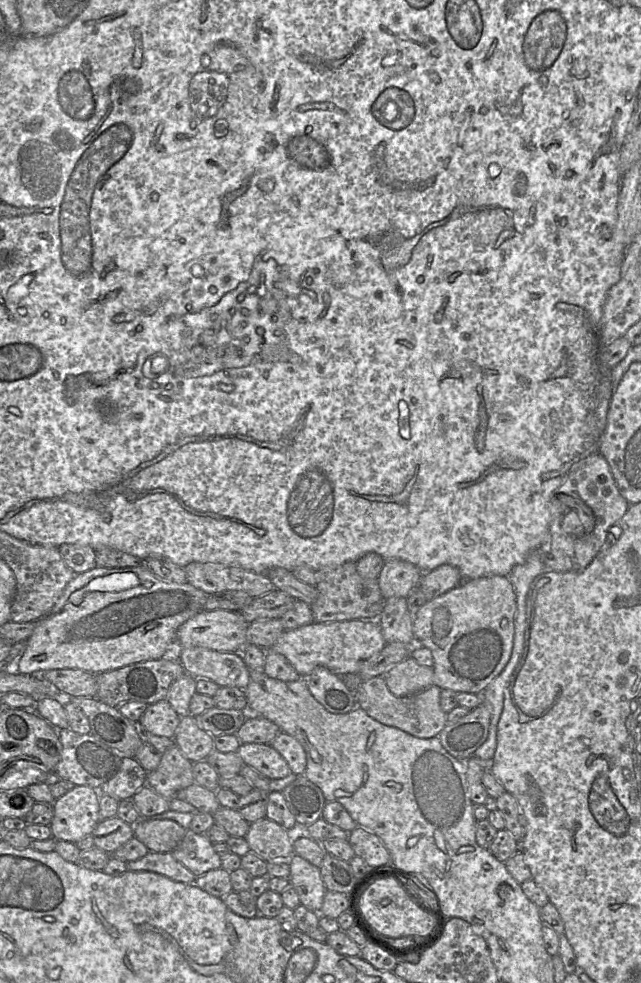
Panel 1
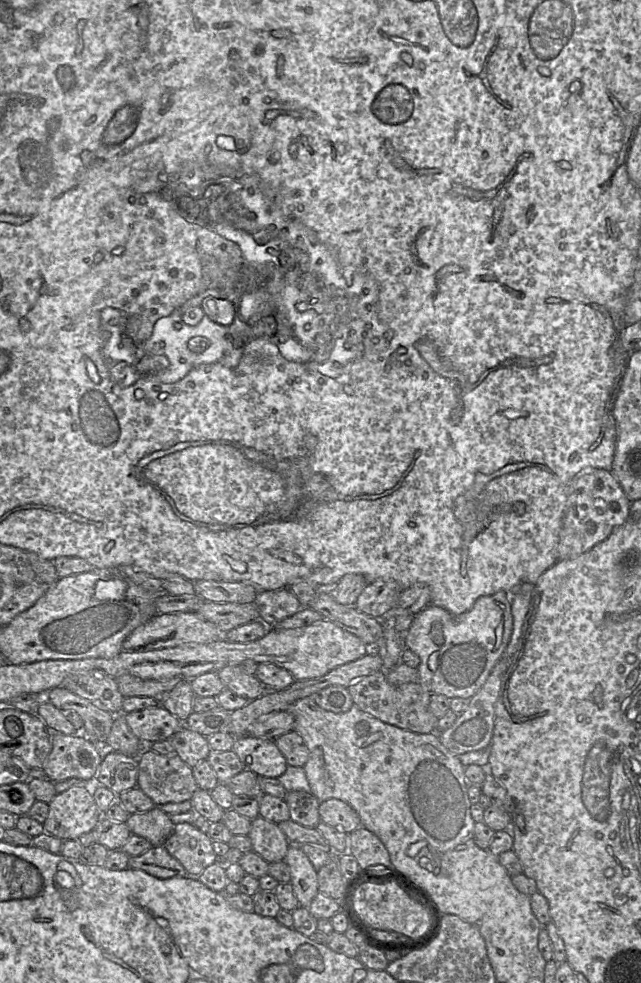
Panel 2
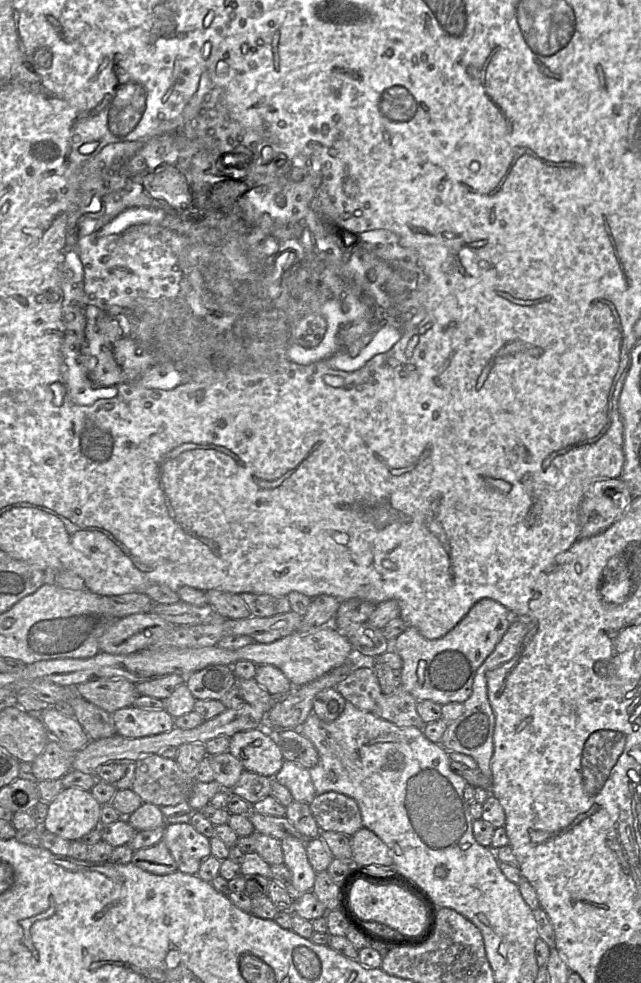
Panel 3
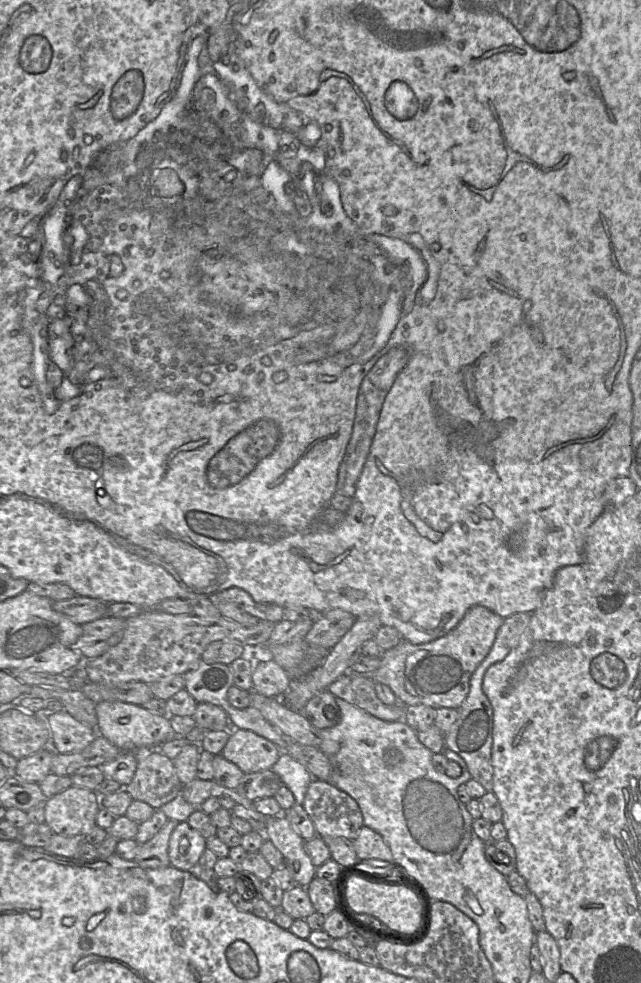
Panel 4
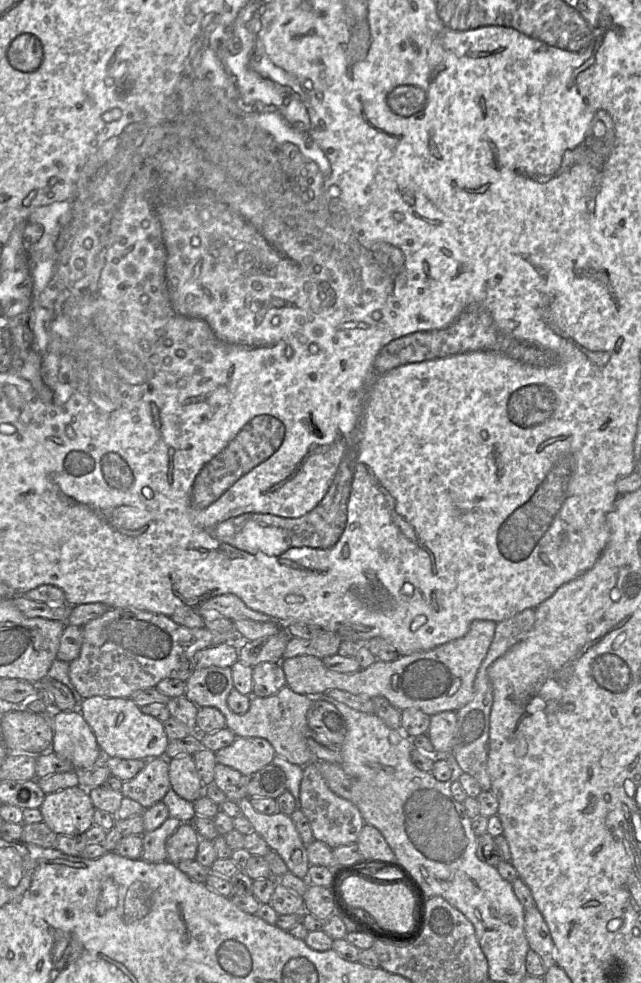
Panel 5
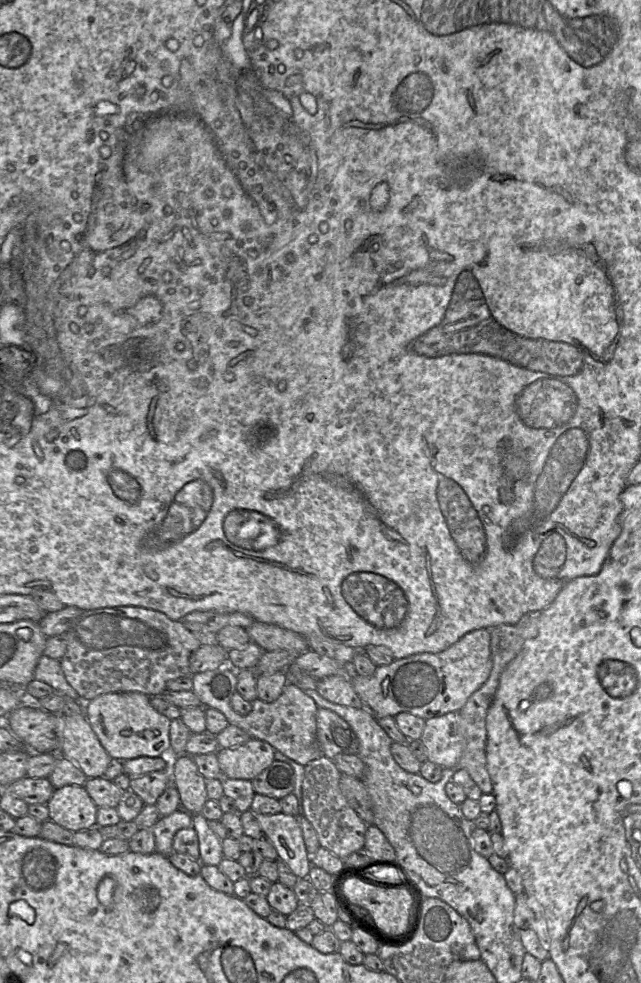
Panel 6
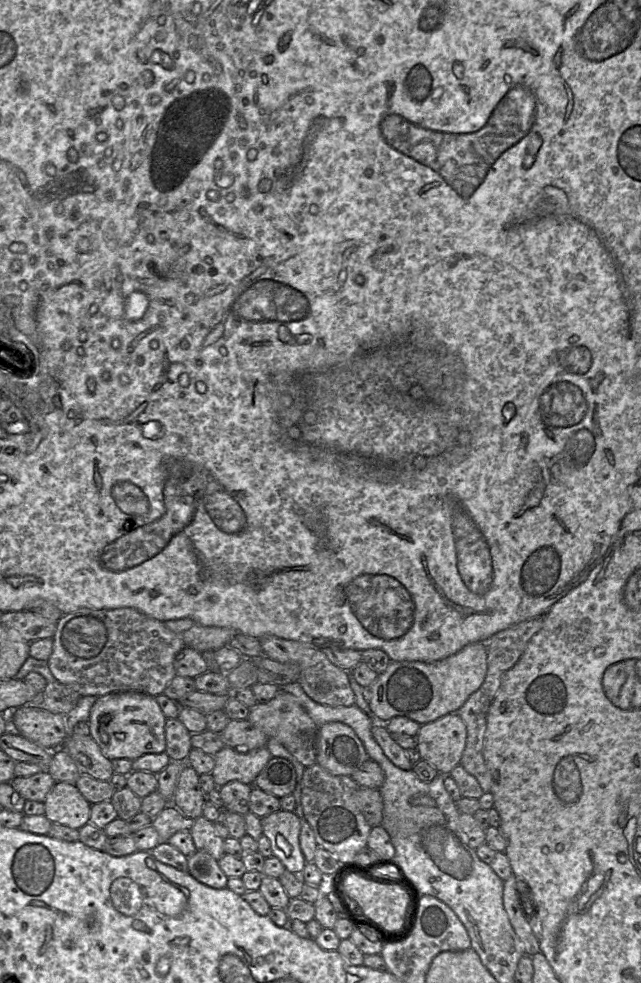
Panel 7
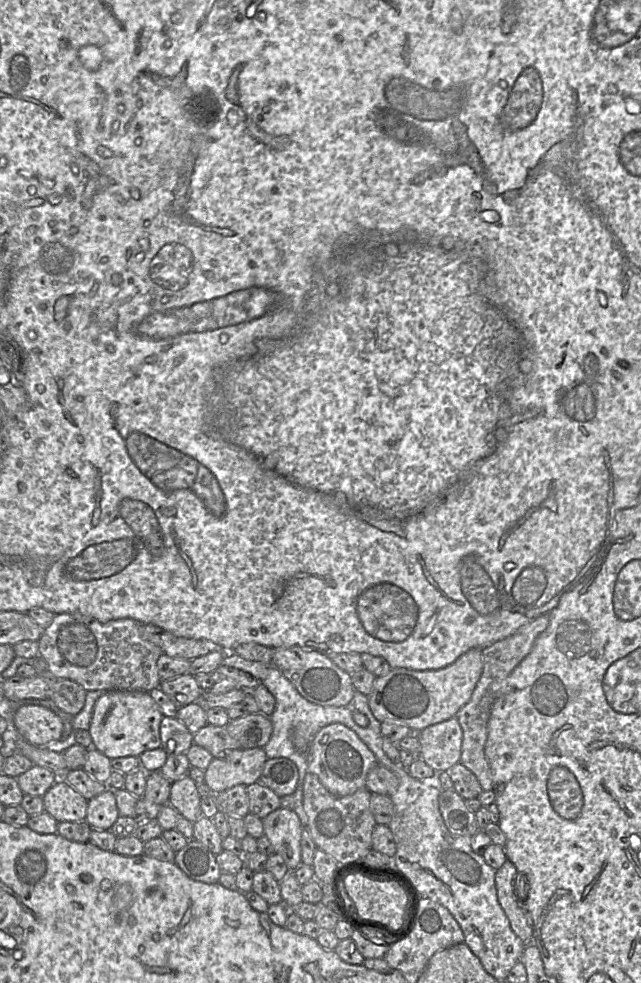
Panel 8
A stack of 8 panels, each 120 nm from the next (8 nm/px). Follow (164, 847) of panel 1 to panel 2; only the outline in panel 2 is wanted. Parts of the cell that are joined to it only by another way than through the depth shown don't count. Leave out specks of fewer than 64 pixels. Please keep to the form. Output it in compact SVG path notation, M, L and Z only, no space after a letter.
M157 806L147 812L130 814L126 824L132 834L145 838L152 846L163 845L175 826L170 816Z

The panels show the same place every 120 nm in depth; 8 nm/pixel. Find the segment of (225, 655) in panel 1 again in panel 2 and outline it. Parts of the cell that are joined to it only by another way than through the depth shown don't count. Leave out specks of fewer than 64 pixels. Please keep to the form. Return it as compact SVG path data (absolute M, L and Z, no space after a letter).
M239 665L226 666L217 673L225 688L249 701L259 698L267 691L255 675L246 673Z

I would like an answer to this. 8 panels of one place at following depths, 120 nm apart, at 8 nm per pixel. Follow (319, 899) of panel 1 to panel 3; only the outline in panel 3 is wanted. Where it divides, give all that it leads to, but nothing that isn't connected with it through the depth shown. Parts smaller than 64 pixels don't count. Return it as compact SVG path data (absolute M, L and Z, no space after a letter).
M287 837L281 840L284 864L292 874L292 892L301 895L312 891L317 872L311 866L306 840Z

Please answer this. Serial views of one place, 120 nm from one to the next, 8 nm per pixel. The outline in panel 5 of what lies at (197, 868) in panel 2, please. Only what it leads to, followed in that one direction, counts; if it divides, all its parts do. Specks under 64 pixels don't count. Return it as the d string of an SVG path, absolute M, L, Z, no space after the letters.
M183 822L166 842L167 861L177 865L184 860L196 859L200 838L197 830L191 823Z

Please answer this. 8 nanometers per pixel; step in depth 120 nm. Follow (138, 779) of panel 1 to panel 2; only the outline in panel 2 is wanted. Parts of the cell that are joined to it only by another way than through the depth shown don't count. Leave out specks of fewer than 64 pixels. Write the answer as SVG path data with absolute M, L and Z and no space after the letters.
M105 750L95 784L105 786L120 795L136 787L137 782L138 758L118 751Z

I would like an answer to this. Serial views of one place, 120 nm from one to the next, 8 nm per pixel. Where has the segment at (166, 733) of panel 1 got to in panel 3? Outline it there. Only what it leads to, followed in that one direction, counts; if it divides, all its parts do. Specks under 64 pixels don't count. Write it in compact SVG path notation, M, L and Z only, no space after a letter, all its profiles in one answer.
M132 705L116 710L112 717L116 735L127 738L155 736L169 732L175 727L175 718L166 709L146 710Z

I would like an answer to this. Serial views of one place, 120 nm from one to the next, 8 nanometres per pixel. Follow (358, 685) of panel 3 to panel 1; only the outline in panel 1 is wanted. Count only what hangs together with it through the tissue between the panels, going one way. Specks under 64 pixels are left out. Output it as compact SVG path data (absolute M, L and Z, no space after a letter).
M374 676L362 681L357 690L357 704L384 725L396 727L415 737L432 738L438 736L447 724L447 713L440 707L441 690L432 685L410 696L395 696L389 691L382 676Z

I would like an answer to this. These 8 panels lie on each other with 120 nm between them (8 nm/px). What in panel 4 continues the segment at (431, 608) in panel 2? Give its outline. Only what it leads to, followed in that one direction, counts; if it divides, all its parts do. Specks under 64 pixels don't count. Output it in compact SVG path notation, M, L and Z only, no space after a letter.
M473 606L458 625L445 636L424 644L413 644L402 639L397 646L384 651L380 667L370 677L375 683L389 686L403 706L426 705L434 709L443 707L459 709L469 693L471 675L488 655L503 622L504 618L488 608Z

